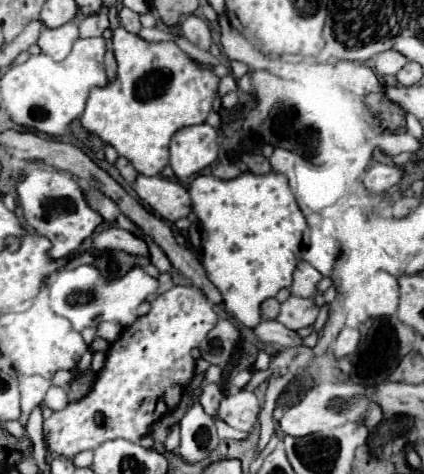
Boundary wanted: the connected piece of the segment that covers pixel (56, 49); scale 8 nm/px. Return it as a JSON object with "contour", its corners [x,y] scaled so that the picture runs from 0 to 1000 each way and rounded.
{"contour":[[[158,46],[149,55],[139,55],[139,59],[101,59],[87,97],[97,101],[97,110],[116,114],[120,122],[149,127],[167,110],[182,80],[186,80],[182,51]]]}

